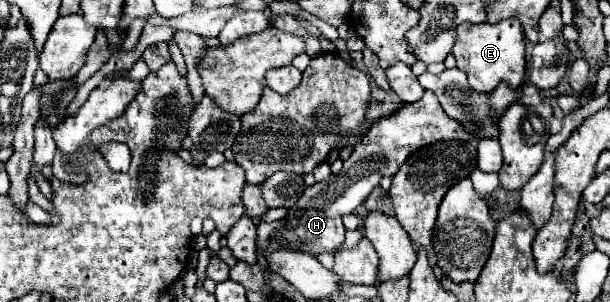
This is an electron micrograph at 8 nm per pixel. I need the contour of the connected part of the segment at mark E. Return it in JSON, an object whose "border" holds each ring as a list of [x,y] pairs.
{"border":[[[516,18],[502,20],[498,24],[460,24],[458,40],[452,48],[456,58],[456,66],[466,72],[468,84],[472,90],[488,94],[496,90],[500,82],[508,82],[508,86],[518,88],[524,84],[526,76],[526,44],[524,34],[520,30],[520,22]]]}

